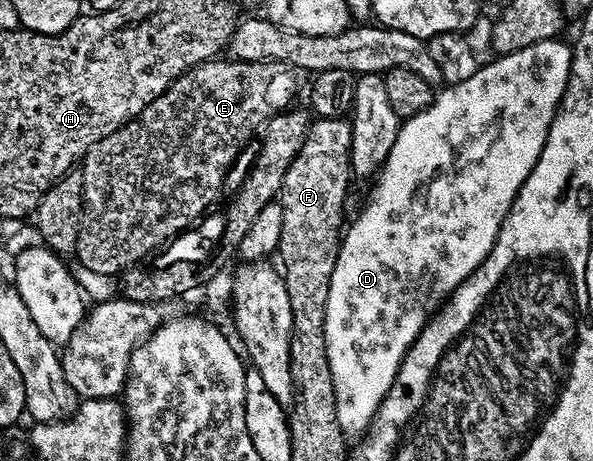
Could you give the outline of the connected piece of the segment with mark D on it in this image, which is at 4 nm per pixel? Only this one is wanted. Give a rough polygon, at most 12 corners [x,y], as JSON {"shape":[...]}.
{"shape":[[555,37],[399,126],[328,285],[343,432],[488,257],[574,53]]}

